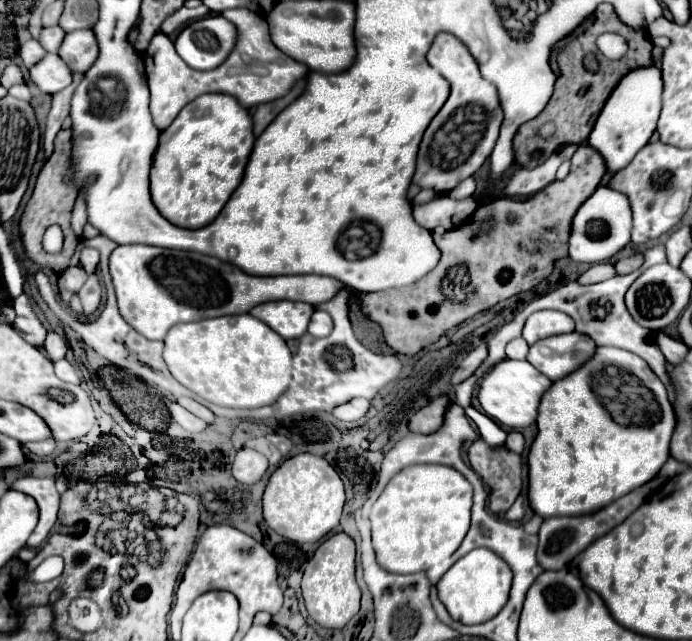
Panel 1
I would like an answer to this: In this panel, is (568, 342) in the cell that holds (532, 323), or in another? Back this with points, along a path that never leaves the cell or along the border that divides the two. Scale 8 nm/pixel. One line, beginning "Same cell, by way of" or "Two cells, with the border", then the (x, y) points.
Two cells, with the border (530, 346), (541, 339), (576, 330)

